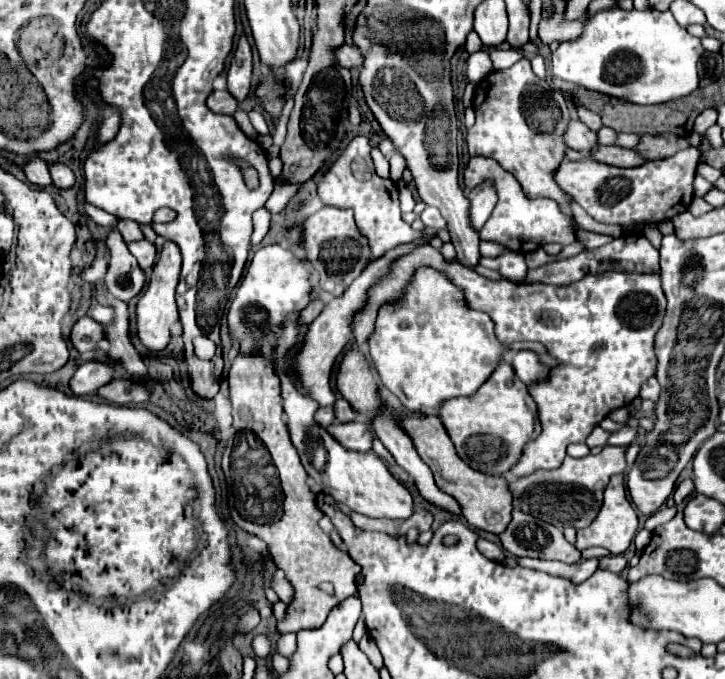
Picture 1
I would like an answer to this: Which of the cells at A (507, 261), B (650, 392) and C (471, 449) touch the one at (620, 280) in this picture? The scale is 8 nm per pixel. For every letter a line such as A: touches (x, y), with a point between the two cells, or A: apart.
A: touches (512, 280)
B: touches (643, 383)
C: touches (531, 397)

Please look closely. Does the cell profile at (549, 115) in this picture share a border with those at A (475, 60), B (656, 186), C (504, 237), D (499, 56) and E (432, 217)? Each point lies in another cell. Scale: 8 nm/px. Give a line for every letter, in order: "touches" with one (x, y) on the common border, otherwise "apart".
A: touches (485, 77)
B: touches (558, 184)
C: touches (522, 186)
D: touches (510, 66)
E: apart

